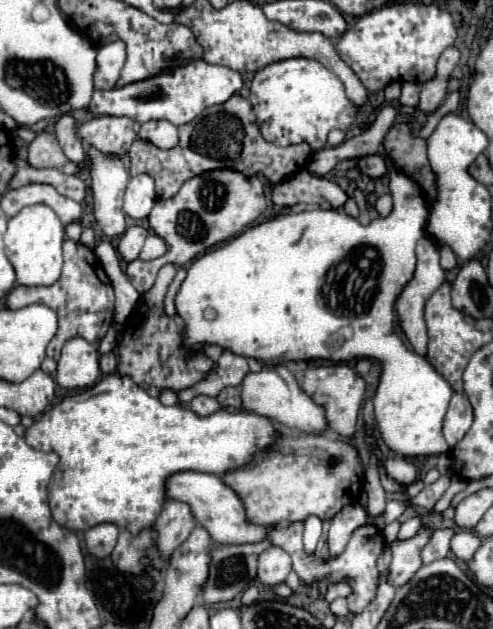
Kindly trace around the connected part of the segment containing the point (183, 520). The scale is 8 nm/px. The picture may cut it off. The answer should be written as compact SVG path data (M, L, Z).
M166 499L156 523L152 525L152 529L156 529L156 549L160 549L160 557L168 559L172 551L188 539L194 527L196 521L190 507L180 501Z

